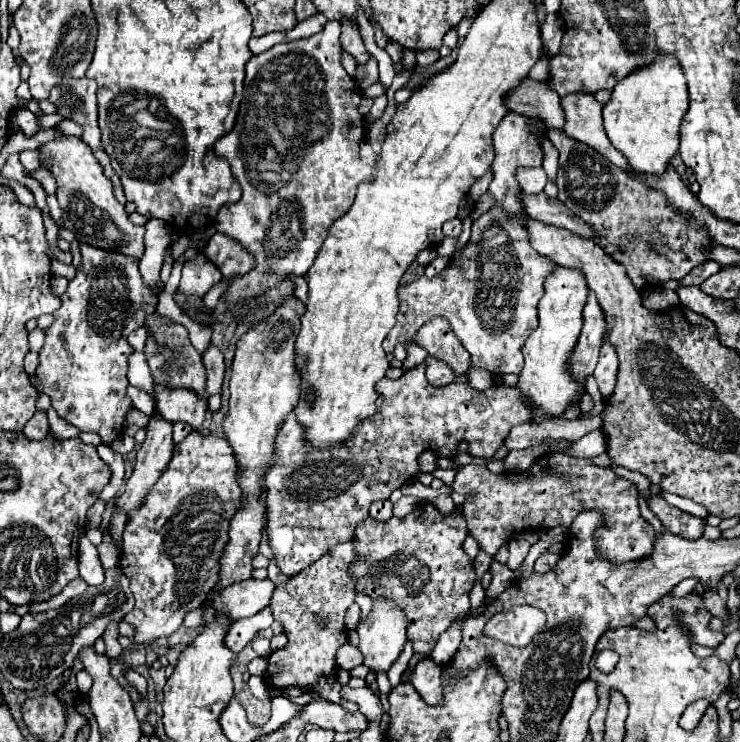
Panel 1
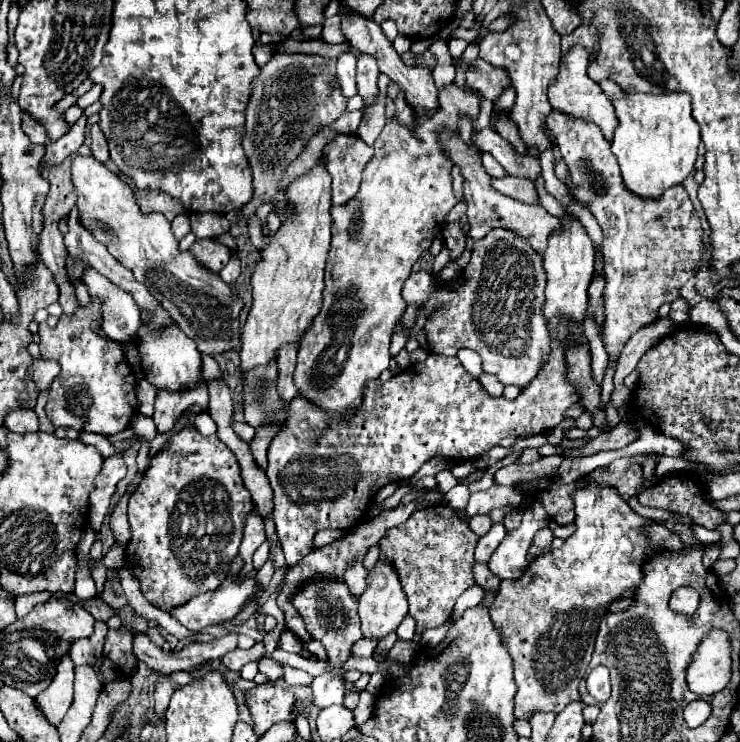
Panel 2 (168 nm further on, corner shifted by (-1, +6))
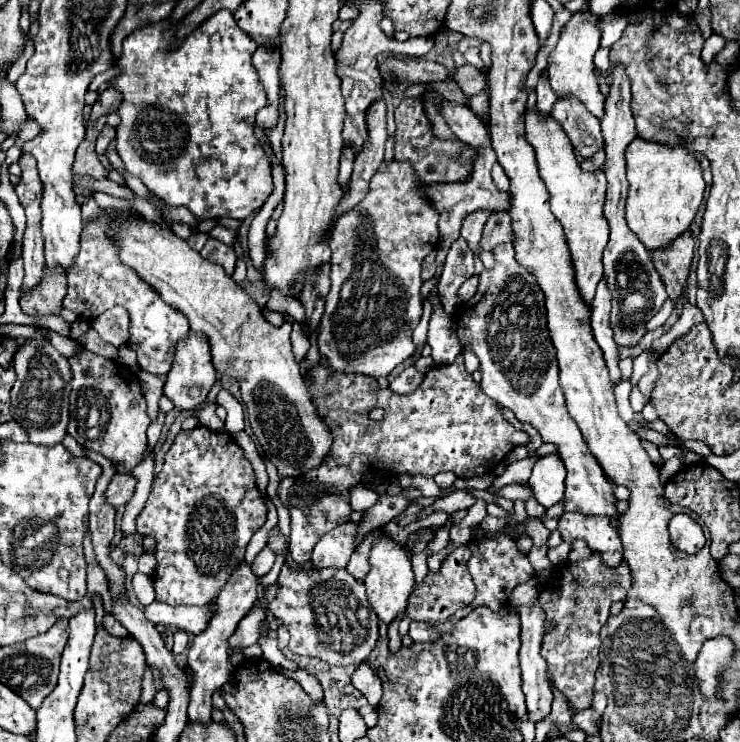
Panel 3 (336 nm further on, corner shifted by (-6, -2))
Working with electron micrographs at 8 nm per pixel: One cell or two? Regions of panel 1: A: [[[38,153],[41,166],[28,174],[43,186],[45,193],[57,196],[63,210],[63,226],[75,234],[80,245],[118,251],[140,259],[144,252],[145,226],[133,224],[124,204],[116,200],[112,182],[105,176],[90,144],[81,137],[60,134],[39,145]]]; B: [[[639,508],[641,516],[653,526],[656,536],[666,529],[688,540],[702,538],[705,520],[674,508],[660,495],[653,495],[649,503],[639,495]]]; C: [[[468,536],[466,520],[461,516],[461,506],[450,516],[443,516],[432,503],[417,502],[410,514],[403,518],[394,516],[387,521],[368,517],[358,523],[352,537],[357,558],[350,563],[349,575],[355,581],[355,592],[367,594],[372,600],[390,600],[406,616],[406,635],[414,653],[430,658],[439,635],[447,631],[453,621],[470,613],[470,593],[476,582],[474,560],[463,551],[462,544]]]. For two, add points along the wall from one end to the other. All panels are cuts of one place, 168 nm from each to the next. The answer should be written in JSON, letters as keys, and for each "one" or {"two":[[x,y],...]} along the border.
{"A":{"two":[[41,165],[54,178],[54,193]]},"B":{"two":[[648,503],[647,506],[650,511],[664,528]]},"C":"one"}

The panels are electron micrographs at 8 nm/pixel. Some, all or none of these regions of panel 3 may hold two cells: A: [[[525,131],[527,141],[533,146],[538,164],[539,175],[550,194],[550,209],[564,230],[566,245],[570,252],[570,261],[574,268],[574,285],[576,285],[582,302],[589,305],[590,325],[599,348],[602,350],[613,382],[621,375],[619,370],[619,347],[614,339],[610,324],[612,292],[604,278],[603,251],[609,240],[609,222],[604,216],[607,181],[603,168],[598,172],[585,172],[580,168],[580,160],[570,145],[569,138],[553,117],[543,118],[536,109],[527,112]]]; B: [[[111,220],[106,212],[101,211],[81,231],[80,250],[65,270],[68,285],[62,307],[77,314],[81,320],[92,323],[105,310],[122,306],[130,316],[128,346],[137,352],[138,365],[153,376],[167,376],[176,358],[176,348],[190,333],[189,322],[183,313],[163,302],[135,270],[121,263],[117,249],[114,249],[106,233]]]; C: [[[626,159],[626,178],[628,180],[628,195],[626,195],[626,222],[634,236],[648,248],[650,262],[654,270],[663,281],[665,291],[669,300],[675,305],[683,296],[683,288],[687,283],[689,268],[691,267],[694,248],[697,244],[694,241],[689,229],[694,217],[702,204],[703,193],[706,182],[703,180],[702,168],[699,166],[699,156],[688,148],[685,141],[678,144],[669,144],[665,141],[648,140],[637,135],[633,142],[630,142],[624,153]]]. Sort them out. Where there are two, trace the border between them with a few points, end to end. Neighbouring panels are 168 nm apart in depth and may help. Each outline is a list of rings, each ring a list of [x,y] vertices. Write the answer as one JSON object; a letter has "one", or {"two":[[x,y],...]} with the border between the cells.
{"A":{"two":[[603,277],[596,283],[589,305]]},"B":"one","C":{"two":[[688,229],[664,246],[648,249]]}}

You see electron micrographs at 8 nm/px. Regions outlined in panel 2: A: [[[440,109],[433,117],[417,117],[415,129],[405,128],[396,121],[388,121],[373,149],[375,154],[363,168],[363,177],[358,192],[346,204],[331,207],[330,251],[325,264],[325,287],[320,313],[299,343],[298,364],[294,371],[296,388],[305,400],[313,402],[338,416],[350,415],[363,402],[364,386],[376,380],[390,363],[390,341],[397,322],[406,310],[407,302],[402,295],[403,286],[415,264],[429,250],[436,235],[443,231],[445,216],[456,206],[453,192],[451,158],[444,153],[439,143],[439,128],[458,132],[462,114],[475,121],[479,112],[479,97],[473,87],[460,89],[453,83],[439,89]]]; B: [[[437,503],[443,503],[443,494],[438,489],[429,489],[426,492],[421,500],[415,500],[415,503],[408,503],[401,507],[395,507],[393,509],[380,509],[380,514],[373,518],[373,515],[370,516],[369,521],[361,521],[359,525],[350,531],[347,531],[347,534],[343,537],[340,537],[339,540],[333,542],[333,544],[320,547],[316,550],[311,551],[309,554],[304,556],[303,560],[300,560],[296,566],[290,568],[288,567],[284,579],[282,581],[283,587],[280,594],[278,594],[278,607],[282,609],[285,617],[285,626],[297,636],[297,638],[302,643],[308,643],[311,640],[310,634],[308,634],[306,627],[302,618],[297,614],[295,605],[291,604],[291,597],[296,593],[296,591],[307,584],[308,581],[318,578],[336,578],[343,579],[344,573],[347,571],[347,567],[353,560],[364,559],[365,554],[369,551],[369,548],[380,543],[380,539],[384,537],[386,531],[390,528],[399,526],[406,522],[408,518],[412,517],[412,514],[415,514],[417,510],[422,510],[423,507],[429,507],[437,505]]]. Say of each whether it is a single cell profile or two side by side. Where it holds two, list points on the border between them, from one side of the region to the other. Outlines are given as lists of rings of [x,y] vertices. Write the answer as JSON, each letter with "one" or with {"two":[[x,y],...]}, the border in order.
{"A":"one","B":"one"}

